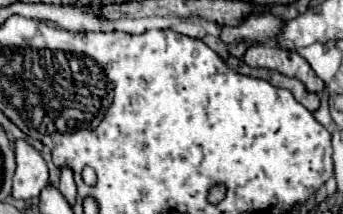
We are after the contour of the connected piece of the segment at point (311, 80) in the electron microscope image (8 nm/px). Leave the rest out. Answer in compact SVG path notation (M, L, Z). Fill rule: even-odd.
M257 43L245 51L243 61L249 67L275 69L287 77L295 77L295 79L305 83L307 91L321 93L325 89L325 83L315 75L311 65L303 57L299 57L295 51L285 51L285 49L277 49L271 45Z

